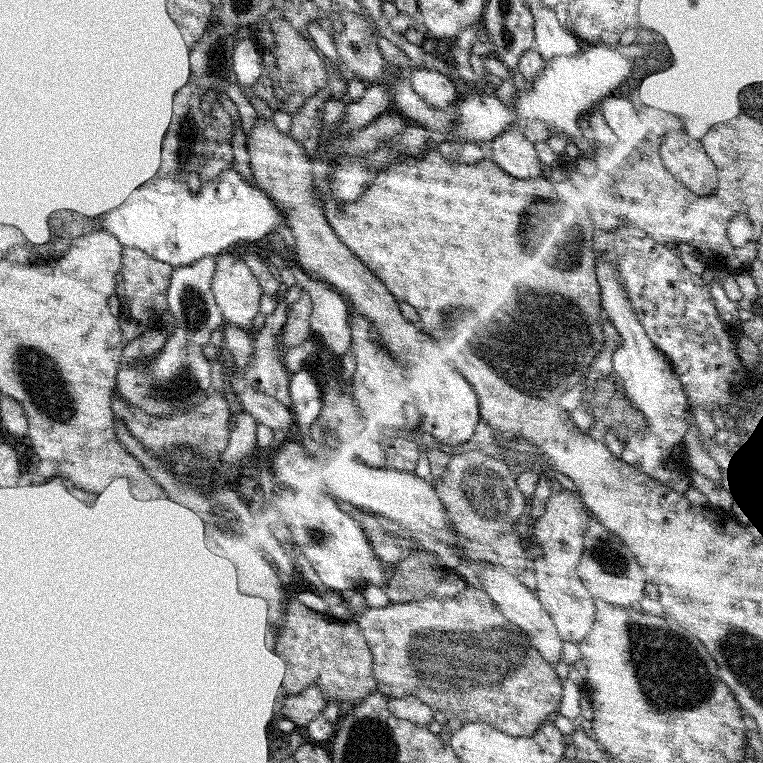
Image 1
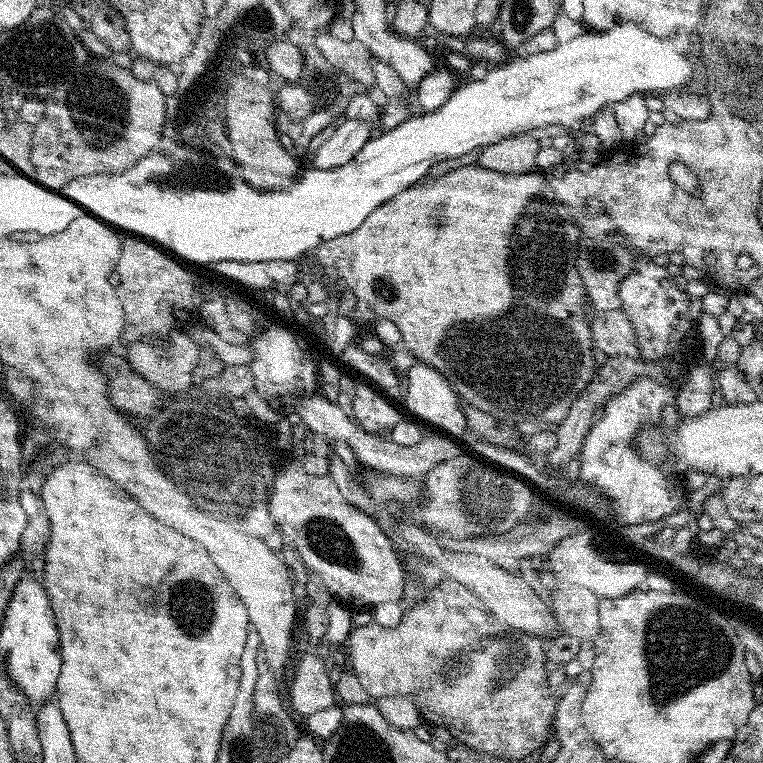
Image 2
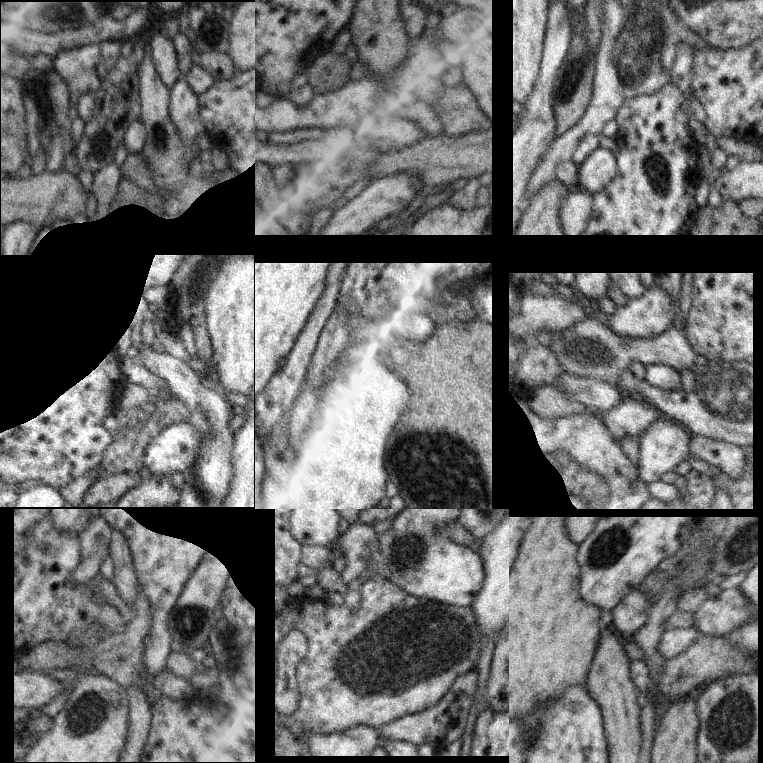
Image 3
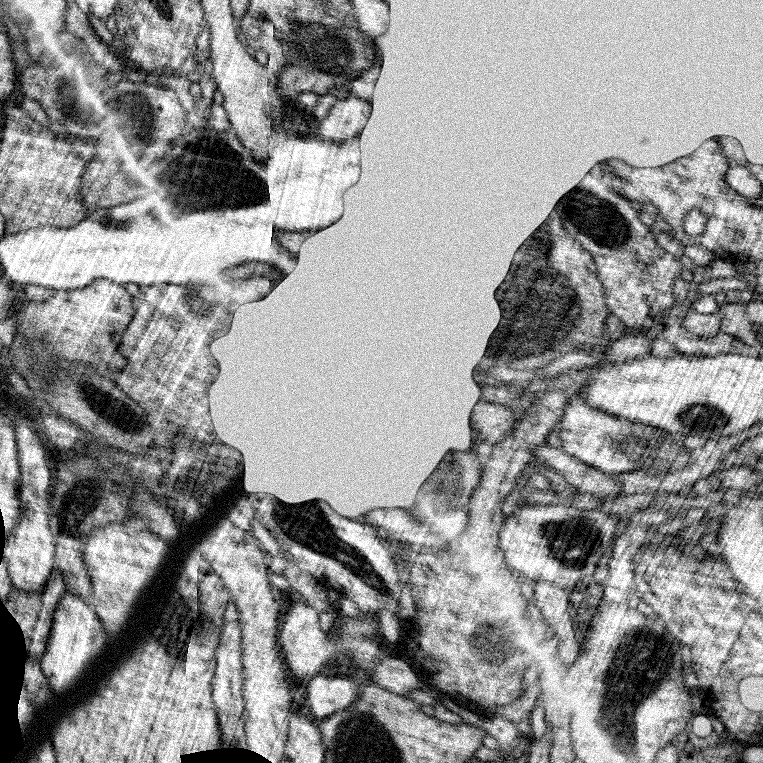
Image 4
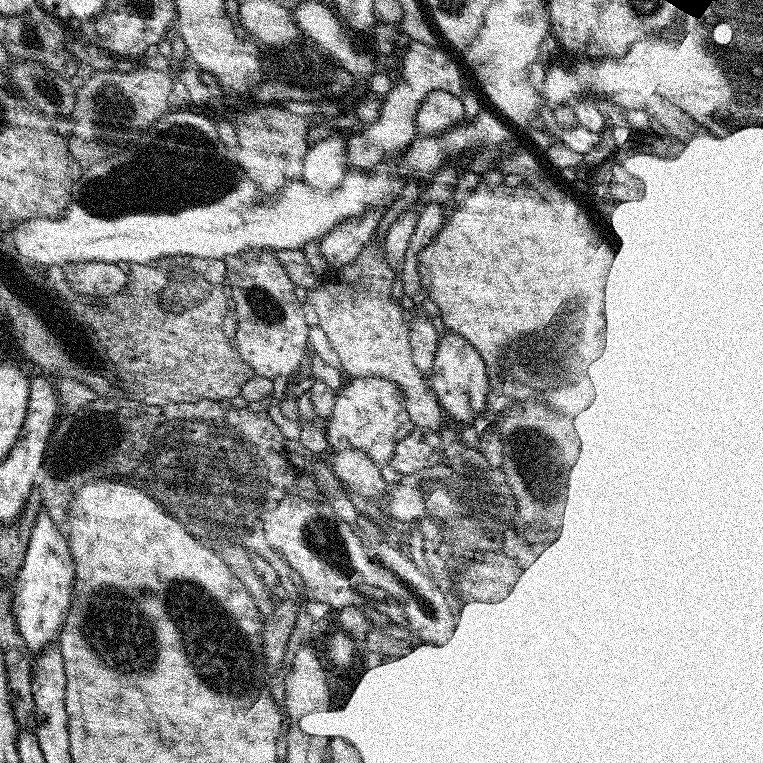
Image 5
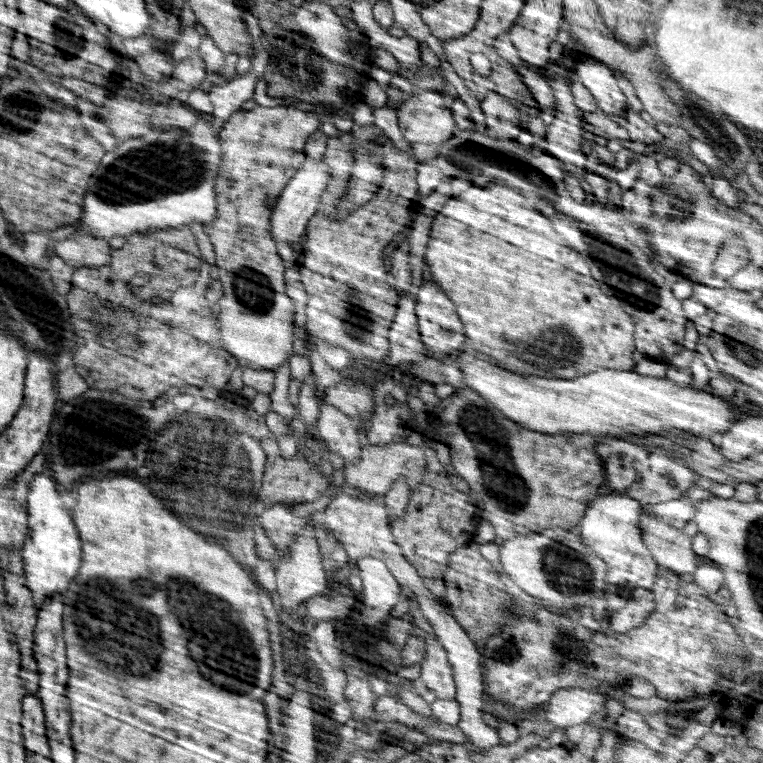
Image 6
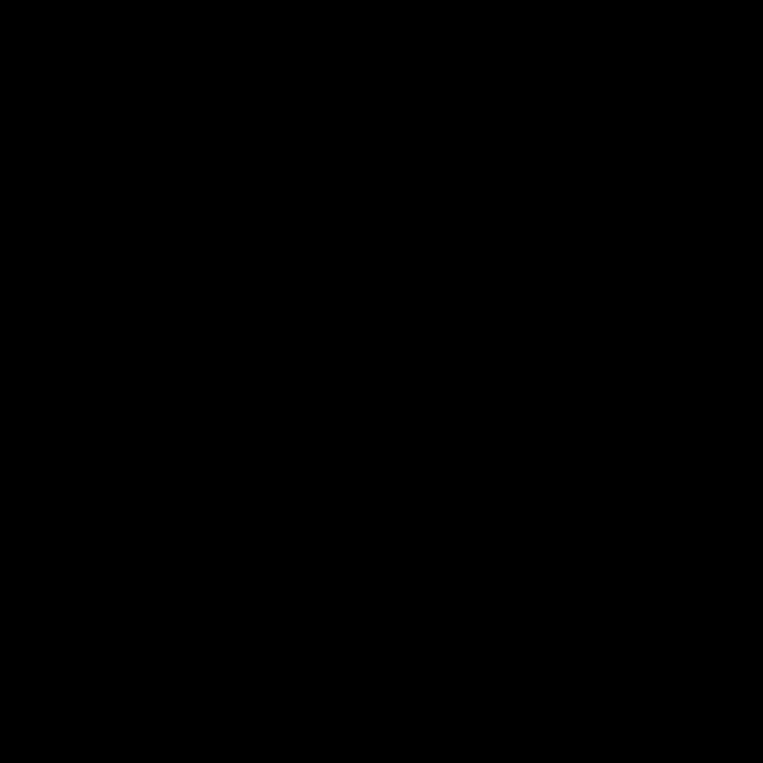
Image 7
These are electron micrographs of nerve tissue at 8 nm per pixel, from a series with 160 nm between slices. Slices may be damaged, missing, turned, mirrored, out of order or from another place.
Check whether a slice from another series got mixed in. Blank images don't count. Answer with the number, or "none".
3

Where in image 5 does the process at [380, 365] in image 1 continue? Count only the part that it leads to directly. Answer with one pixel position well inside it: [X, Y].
[371, 416]

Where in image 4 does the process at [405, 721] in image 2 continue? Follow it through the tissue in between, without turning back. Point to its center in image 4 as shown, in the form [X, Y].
[396, 674]

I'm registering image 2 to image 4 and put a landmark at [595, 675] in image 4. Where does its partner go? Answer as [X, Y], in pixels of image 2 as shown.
[637, 674]

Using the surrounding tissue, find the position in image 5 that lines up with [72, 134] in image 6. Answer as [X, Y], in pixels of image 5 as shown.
[54, 139]

